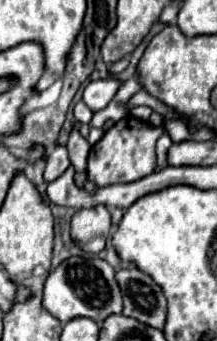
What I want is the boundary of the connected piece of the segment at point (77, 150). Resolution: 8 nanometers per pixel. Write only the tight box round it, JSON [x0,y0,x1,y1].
[67,132,89,188]

